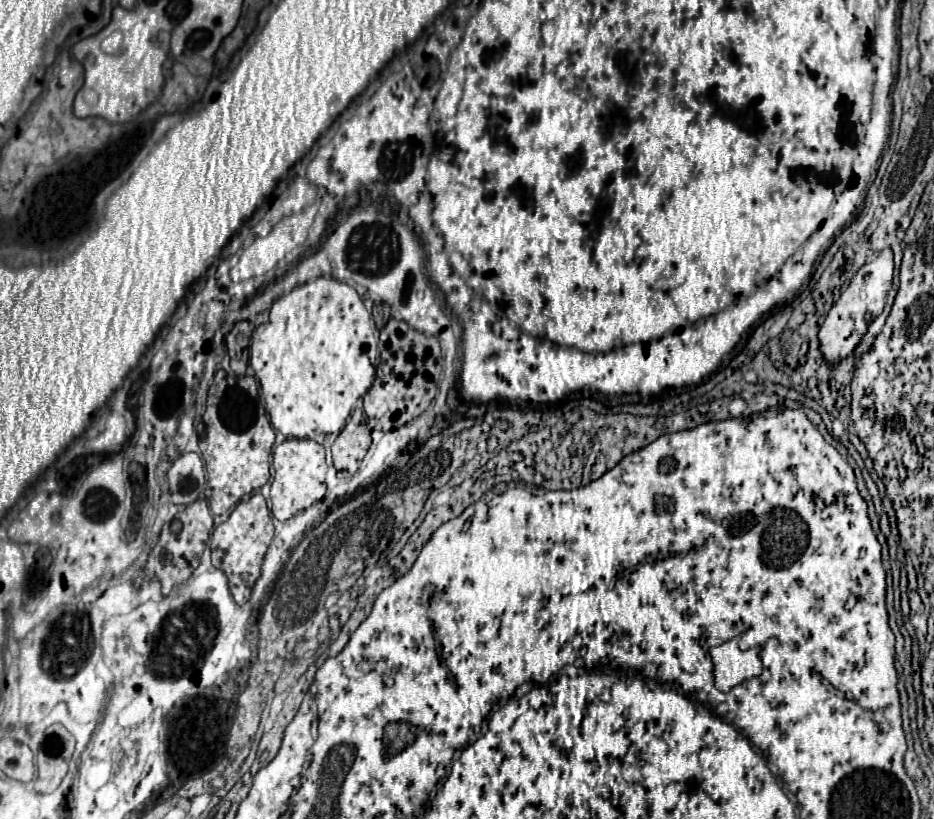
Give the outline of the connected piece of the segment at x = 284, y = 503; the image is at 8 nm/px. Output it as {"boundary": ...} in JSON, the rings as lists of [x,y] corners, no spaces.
{"boundary":[[[288,438],[274,448],[274,480],[272,480],[272,516],[280,522],[286,522],[294,514],[304,508],[316,504],[324,498],[326,492],[326,462],[324,462],[324,446],[314,440],[298,440]]]}

